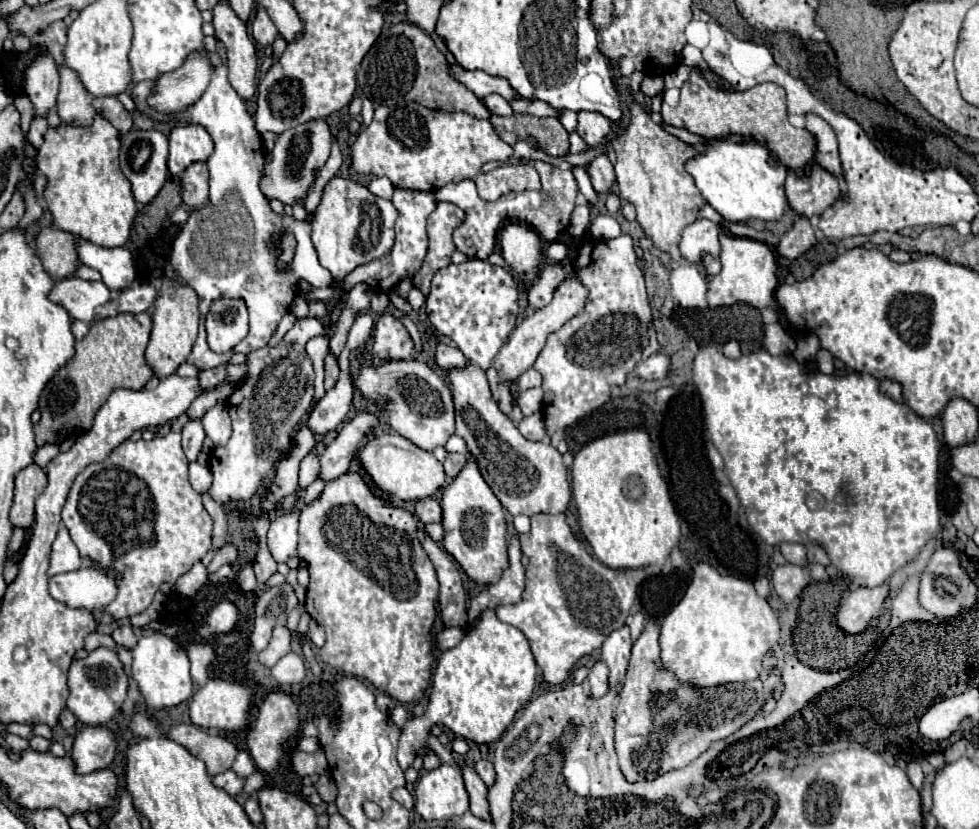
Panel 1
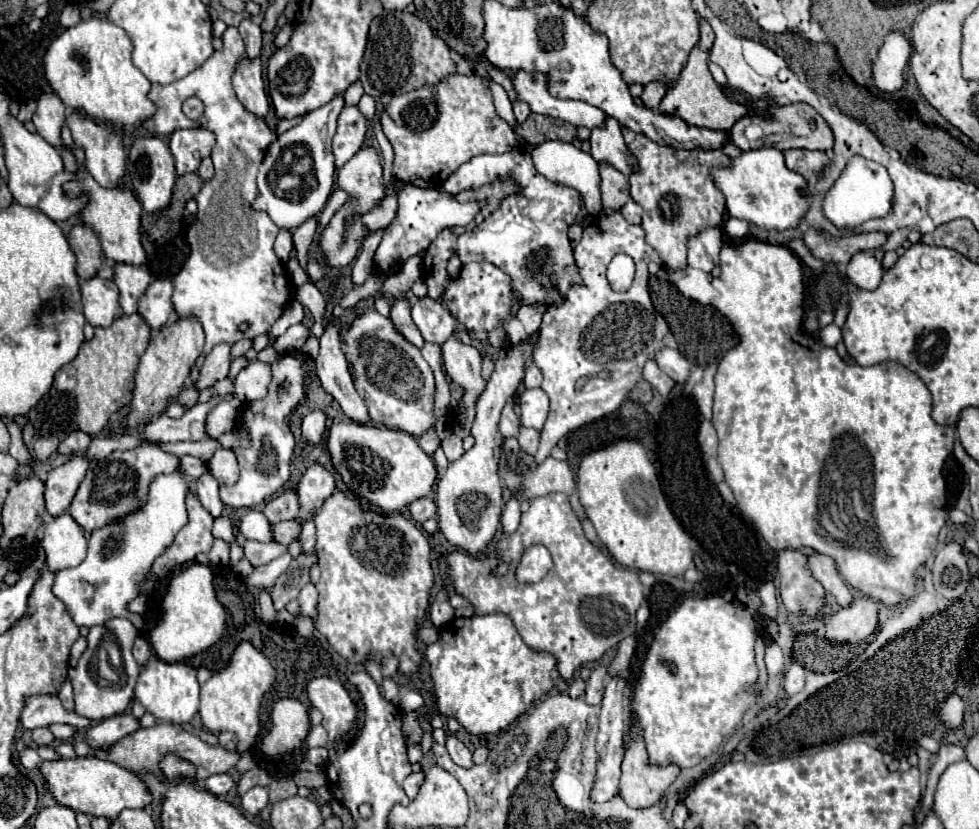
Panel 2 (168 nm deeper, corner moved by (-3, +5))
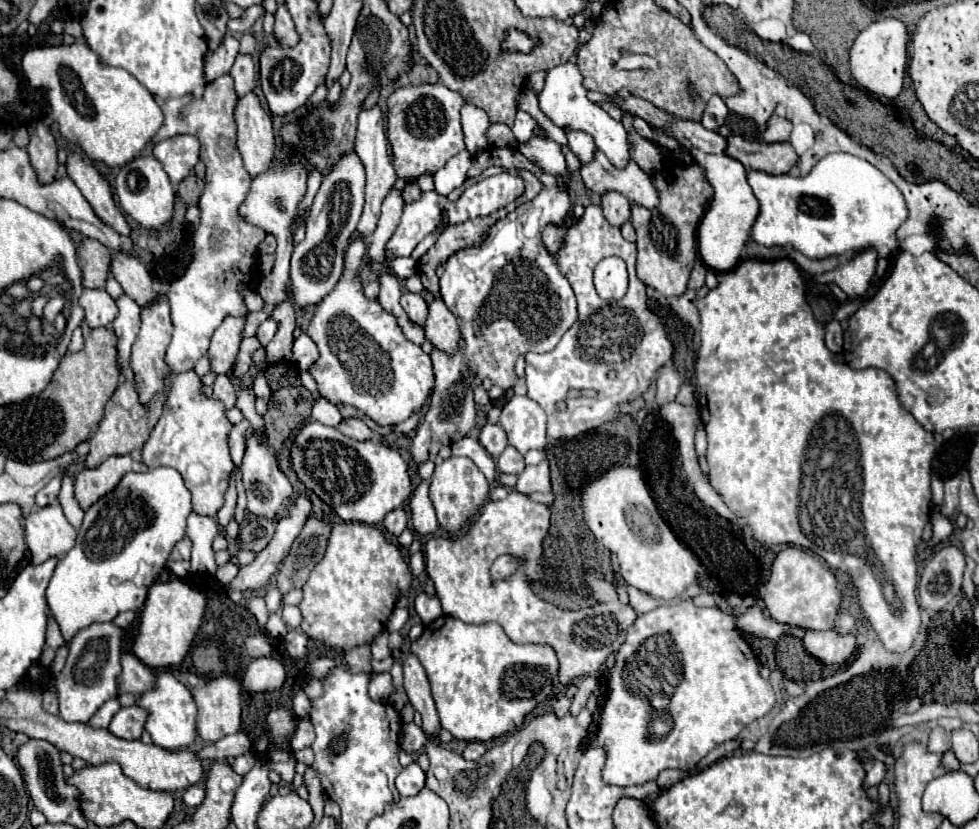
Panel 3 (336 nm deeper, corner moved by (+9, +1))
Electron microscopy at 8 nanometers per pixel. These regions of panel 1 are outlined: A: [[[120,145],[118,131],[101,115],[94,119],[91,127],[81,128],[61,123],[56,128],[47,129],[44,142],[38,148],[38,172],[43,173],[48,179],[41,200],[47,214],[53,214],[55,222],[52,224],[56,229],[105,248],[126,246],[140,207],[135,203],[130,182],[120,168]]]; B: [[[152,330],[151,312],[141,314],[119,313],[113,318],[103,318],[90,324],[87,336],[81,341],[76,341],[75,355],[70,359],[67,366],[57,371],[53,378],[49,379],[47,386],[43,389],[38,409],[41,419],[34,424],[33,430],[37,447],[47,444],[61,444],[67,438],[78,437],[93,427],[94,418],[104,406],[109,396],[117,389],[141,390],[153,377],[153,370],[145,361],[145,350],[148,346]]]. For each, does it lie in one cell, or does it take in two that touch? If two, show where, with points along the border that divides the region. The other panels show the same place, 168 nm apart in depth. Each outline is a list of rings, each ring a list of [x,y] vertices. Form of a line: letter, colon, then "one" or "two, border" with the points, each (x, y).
A: one
B: one

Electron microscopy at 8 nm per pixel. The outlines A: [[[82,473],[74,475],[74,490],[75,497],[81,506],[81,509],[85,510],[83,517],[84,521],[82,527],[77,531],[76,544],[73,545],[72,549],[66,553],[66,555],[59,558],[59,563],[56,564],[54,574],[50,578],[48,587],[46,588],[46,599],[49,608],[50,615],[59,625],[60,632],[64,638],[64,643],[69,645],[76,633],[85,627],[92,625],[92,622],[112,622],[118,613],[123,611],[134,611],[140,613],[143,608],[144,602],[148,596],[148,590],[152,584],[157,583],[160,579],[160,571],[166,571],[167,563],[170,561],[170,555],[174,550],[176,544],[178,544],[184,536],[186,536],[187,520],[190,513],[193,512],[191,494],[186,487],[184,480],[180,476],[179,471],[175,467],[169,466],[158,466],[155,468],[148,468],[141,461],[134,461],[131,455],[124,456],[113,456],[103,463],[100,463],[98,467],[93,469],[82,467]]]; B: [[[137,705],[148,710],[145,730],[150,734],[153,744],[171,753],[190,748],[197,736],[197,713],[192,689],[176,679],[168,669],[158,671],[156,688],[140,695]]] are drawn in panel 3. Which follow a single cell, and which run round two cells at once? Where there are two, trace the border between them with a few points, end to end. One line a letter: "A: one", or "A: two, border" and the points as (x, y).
A: two, border (148, 469), (143, 471), (130, 470), (85, 510)
B: one

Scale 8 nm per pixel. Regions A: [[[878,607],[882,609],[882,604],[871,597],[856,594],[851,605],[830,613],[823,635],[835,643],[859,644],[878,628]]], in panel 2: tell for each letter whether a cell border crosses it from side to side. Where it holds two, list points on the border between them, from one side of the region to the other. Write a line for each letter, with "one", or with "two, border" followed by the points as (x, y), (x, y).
A: one

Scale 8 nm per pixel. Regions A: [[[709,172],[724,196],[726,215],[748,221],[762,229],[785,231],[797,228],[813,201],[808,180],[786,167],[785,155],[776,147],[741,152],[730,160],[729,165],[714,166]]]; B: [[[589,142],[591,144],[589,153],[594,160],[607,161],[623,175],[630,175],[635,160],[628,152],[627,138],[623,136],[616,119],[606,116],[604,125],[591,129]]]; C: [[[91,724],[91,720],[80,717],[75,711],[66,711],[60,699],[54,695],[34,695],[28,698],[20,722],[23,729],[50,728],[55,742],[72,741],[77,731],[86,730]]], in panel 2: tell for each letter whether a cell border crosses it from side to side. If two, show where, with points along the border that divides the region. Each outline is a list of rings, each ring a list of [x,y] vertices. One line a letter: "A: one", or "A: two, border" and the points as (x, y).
A: one
B: one
C: two, border (49, 727), (54, 722), (61, 722), (72, 724), (78, 730)

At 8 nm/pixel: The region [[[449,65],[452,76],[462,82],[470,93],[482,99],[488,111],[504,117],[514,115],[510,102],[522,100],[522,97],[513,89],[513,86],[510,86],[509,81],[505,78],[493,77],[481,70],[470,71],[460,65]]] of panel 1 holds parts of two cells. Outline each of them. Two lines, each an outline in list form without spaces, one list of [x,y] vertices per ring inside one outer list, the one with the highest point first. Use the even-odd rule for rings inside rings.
[[[450,65],[450,73],[462,85],[469,89],[470,93],[475,94],[477,98],[486,98],[491,94],[500,94],[507,102],[513,102],[515,100],[522,100],[513,86],[510,86],[509,81],[505,78],[493,77],[481,70],[465,70],[460,65]]]
[[[491,94],[486,98],[482,98],[482,101],[484,101],[488,111],[494,112],[498,116],[509,117],[509,115],[514,115],[510,102],[507,102],[500,94]]]

